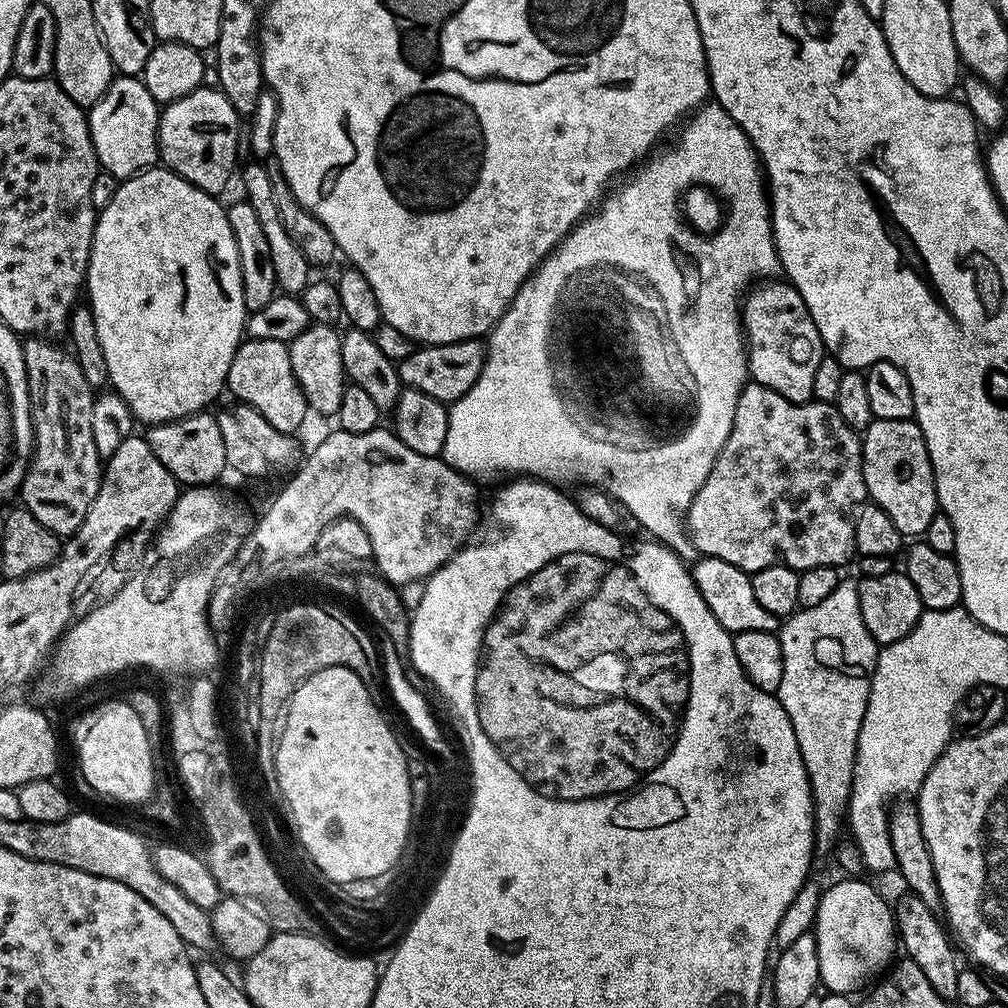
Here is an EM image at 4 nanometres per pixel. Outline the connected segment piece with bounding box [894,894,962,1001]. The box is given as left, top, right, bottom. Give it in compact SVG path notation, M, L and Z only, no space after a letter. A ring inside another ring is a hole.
M904 894L900 901L895 901L894 913L895 931L898 933L898 940L902 948L904 944L903 955L914 961L918 970L922 970L922 974L926 974L926 982L930 982L930 986L934 986L934 990L938 990L938 994L942 998L955 1001L960 995L958 978L962 968L961 965L956 965L957 949L950 939L941 917L932 912L930 906L926 906L926 902L922 902L922 898L911 894Z

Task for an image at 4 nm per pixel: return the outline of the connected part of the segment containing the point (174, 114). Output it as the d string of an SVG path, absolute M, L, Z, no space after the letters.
M195 88L177 100L163 105L160 113L159 159L163 167L177 172L186 182L204 192L220 194L232 180L232 171L238 163L238 138L242 118L230 106L219 88Z

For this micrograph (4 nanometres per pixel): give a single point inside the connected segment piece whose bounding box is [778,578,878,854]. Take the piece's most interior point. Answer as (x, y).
(828, 657)

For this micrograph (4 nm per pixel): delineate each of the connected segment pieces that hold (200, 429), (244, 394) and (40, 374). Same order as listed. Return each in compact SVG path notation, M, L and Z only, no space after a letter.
M211 411L196 412L180 420L171 420L165 424L154 424L147 429L146 439L154 458L162 462L166 470L181 486L212 486L226 472L226 445L222 443L222 430L219 419L211 416Z
M245 339L240 349L234 354L234 362L230 362L227 391L233 392L241 404L248 404L274 430L282 430L289 434L299 433L304 419L310 416L308 400L302 394L298 378L294 378L294 366L290 364L288 344L270 342L269 340Z
M28 338L22 344L32 407L32 458L20 483L19 503L46 530L67 538L82 526L86 510L100 489L102 461L94 450L90 410L94 390L82 374L75 355L48 338Z

